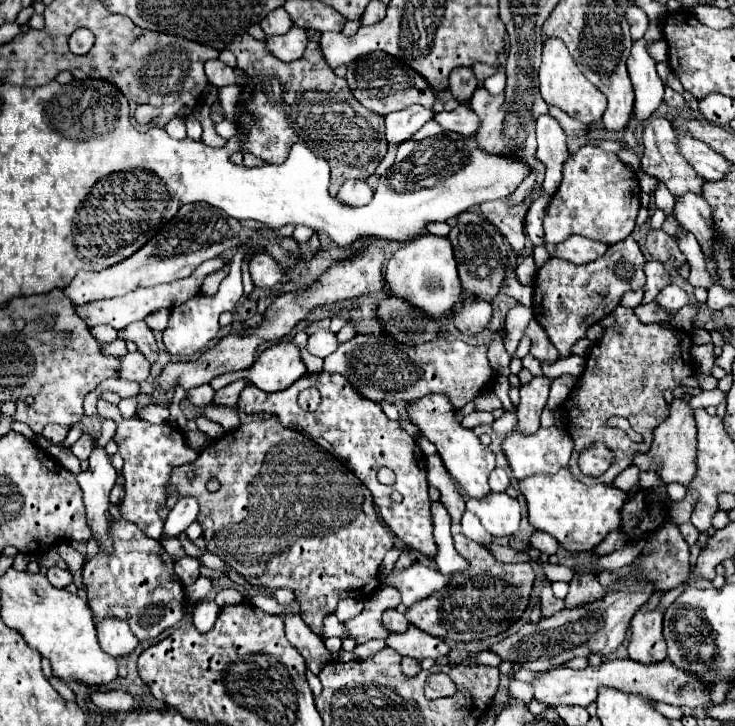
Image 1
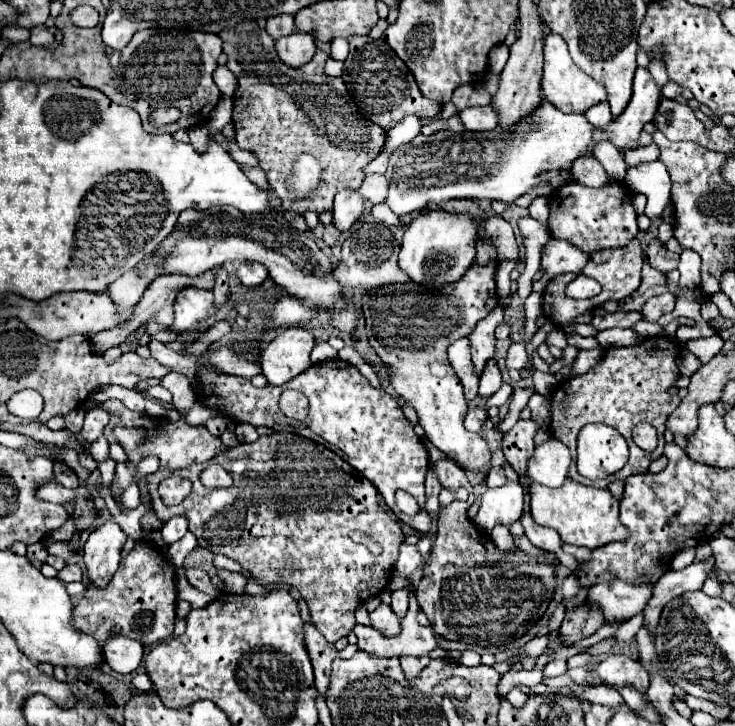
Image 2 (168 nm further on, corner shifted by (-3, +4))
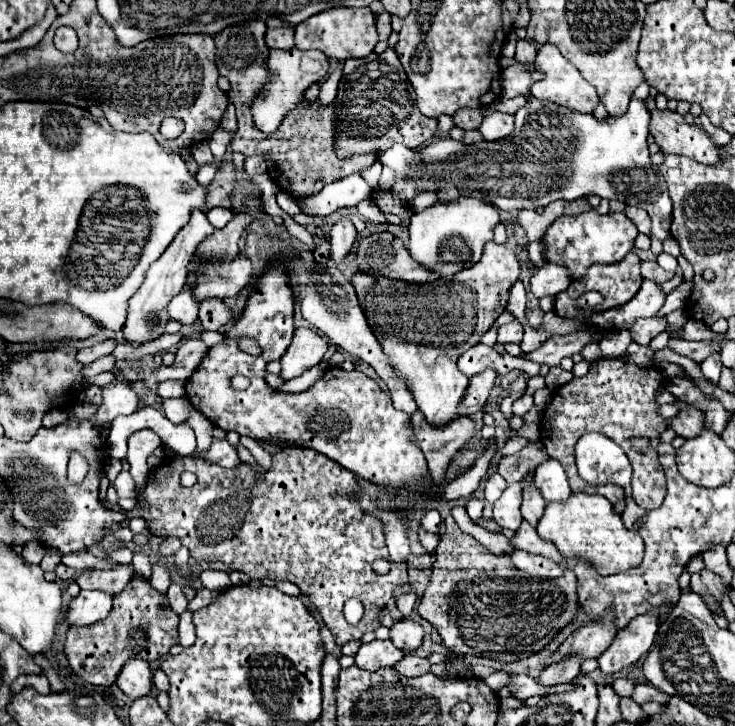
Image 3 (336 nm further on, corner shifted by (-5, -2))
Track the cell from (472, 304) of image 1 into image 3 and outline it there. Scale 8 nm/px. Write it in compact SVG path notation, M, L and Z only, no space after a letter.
M486 368L484 372L476 374L470 378L470 386L460 402L460 408L458 408L458 414L460 416L472 416L476 412L482 410L482 406L486 404L488 400L488 394L494 386L494 380L496 380L496 370L494 368Z

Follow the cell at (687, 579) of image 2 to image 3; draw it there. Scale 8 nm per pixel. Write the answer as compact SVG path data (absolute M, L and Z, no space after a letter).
M652 606L646 614L632 618L630 624L624 630L620 630L620 634L608 646L608 650L598 658L598 668L604 674L612 676L614 672L628 668L632 662L644 656L654 642L660 612L662 606Z

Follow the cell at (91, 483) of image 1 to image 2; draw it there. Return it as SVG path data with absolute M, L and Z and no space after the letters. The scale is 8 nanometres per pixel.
M106 520L104 526L90 532L84 544L84 564L88 568L88 582L96 588L104 588L120 564L120 550L126 542L126 534L114 520Z

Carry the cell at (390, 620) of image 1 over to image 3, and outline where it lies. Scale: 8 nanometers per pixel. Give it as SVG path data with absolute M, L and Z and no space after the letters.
M408 592L408 594L402 594L396 604L398 604L398 610L404 614L404 618L408 618L412 614L412 608L414 608L414 602L416 602L416 594L414 592Z

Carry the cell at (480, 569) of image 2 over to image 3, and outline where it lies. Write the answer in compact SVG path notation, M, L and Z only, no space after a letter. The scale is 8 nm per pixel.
M446 516L444 520L444 534L434 550L434 556L436 562L432 566L432 578L420 598L418 614L438 630L442 644L446 644L446 648L454 654L474 654L498 662L522 660L542 650L552 636L576 616L578 598L574 572L564 570L560 578L528 578L514 568L508 558L490 554L474 536L462 532L452 516Z

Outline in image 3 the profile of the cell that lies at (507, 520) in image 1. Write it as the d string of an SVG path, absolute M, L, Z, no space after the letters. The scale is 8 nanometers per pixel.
M520 482L510 484L504 494L494 502L494 520L502 526L502 528L510 528L510 530L518 530L520 522L522 522L522 514L520 514L520 502L522 502L522 486Z

